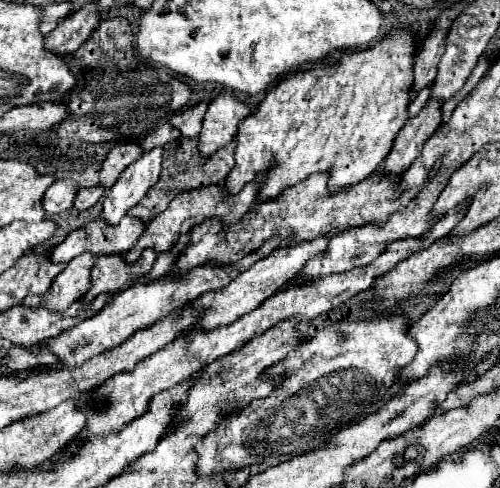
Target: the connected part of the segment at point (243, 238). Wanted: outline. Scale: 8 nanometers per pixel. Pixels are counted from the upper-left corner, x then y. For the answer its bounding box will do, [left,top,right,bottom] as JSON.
[166,173,418,277]

